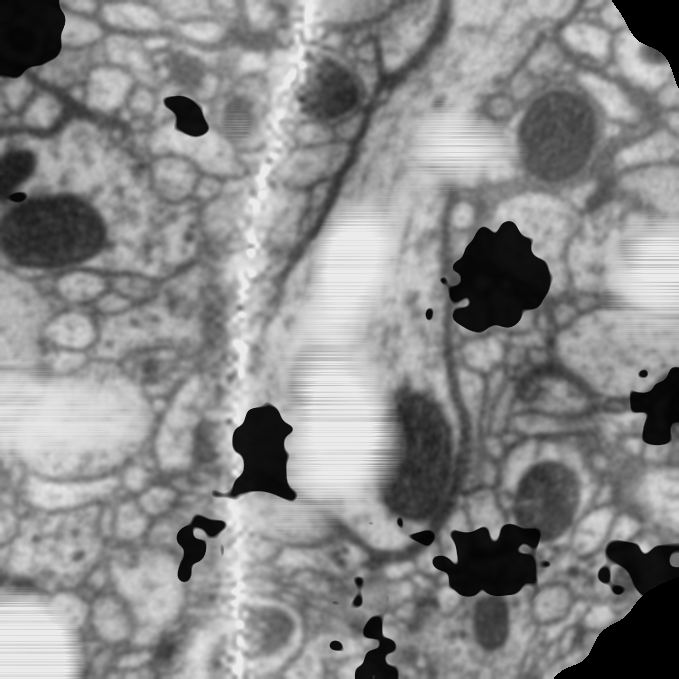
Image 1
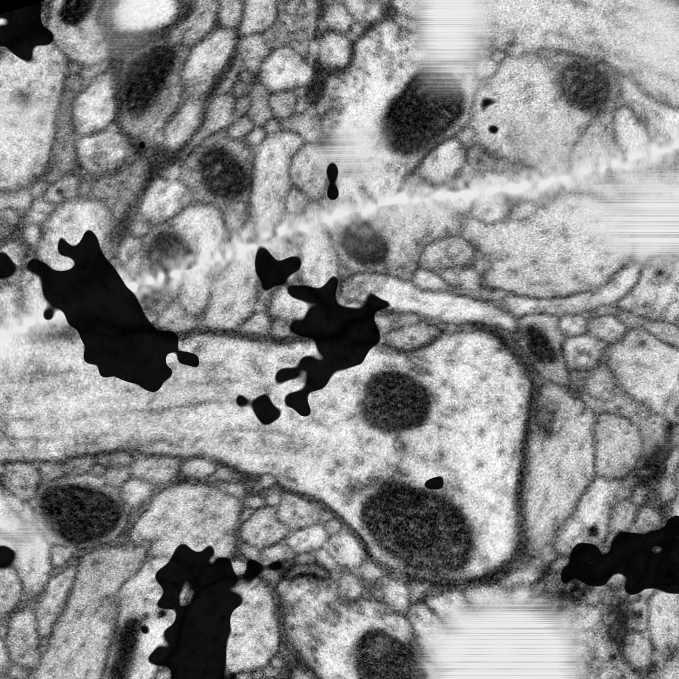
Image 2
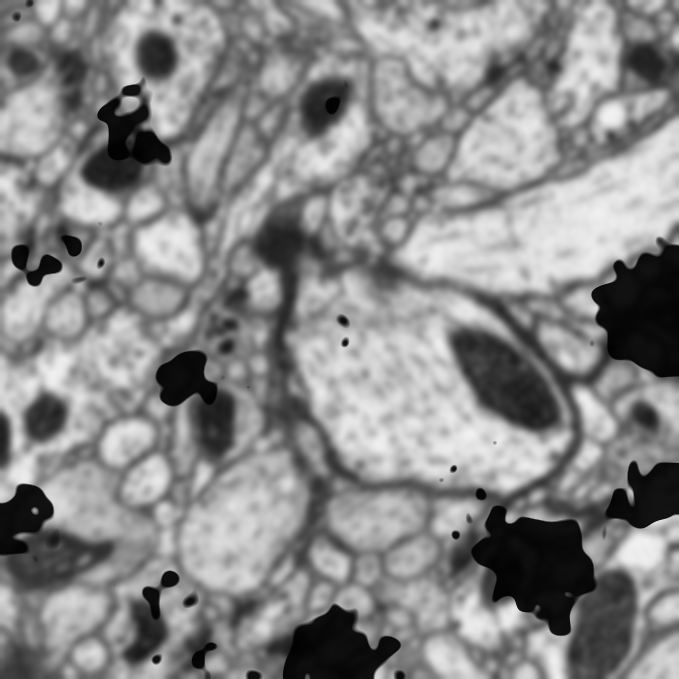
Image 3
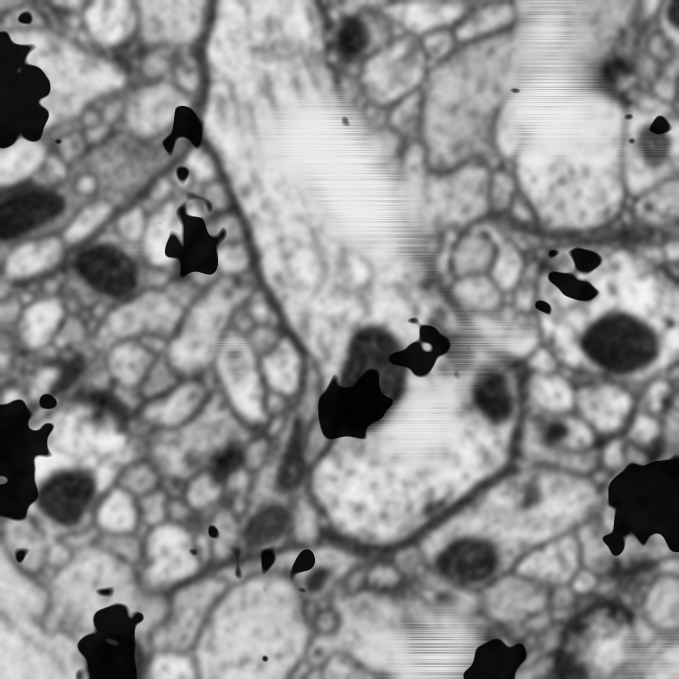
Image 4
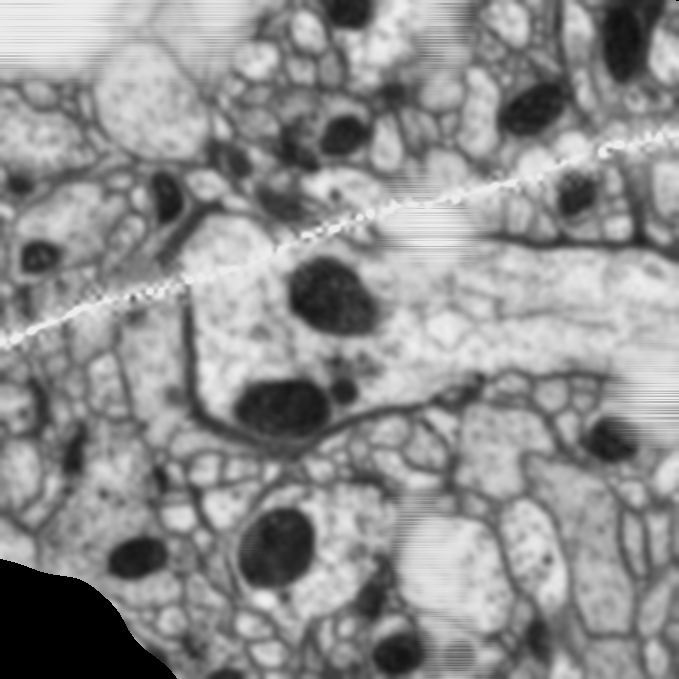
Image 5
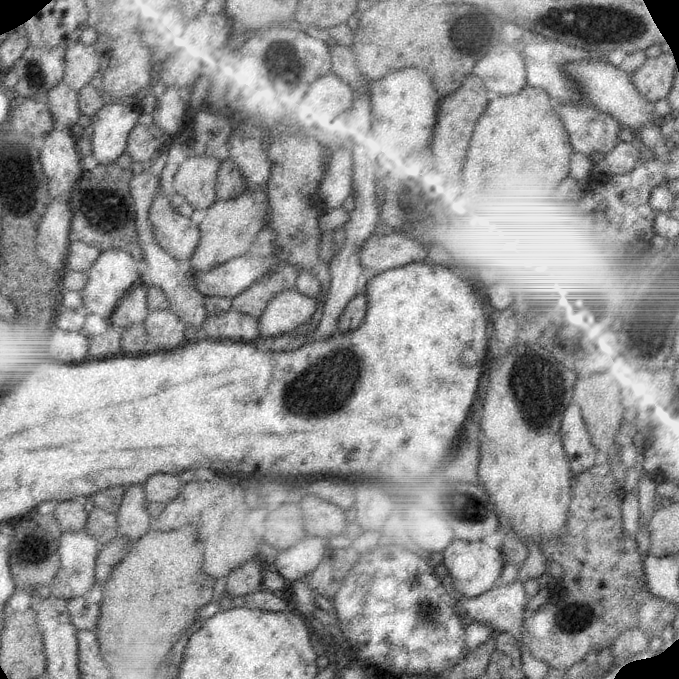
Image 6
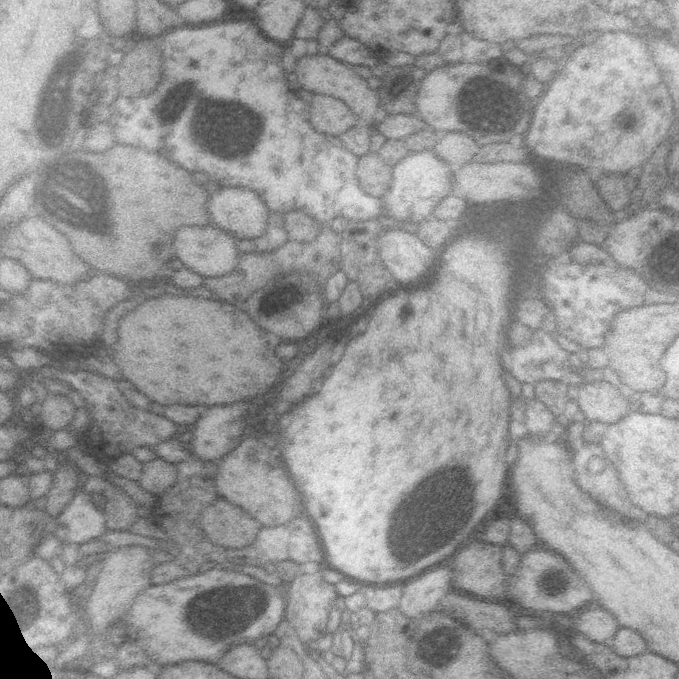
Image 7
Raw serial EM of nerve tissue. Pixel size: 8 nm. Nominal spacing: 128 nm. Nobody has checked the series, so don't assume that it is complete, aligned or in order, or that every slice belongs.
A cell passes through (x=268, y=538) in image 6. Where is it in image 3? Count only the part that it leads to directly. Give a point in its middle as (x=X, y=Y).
(x=431, y=157)

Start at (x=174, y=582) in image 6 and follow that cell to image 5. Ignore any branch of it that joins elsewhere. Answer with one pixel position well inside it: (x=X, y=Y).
(x=587, y=511)

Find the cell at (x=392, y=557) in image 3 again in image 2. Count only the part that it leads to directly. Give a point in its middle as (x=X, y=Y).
(x=618, y=445)

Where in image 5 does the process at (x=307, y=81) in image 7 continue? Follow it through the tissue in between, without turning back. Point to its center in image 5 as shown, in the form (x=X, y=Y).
(x=476, y=134)

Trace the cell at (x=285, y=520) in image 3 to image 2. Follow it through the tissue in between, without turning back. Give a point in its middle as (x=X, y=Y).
(x=572, y=249)

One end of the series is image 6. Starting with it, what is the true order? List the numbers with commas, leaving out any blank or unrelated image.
6, 4, 5, 2, 1, 7, 3

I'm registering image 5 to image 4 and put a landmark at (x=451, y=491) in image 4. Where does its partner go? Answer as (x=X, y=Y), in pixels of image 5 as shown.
(x=211, y=330)

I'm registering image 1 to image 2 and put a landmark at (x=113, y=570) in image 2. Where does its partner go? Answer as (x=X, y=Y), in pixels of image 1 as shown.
(x=603, y=207)

